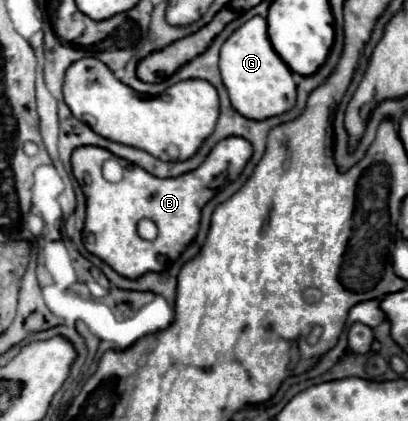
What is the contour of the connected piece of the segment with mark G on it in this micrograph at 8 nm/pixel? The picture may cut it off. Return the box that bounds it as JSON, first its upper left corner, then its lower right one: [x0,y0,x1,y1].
[220,16,296,120]

